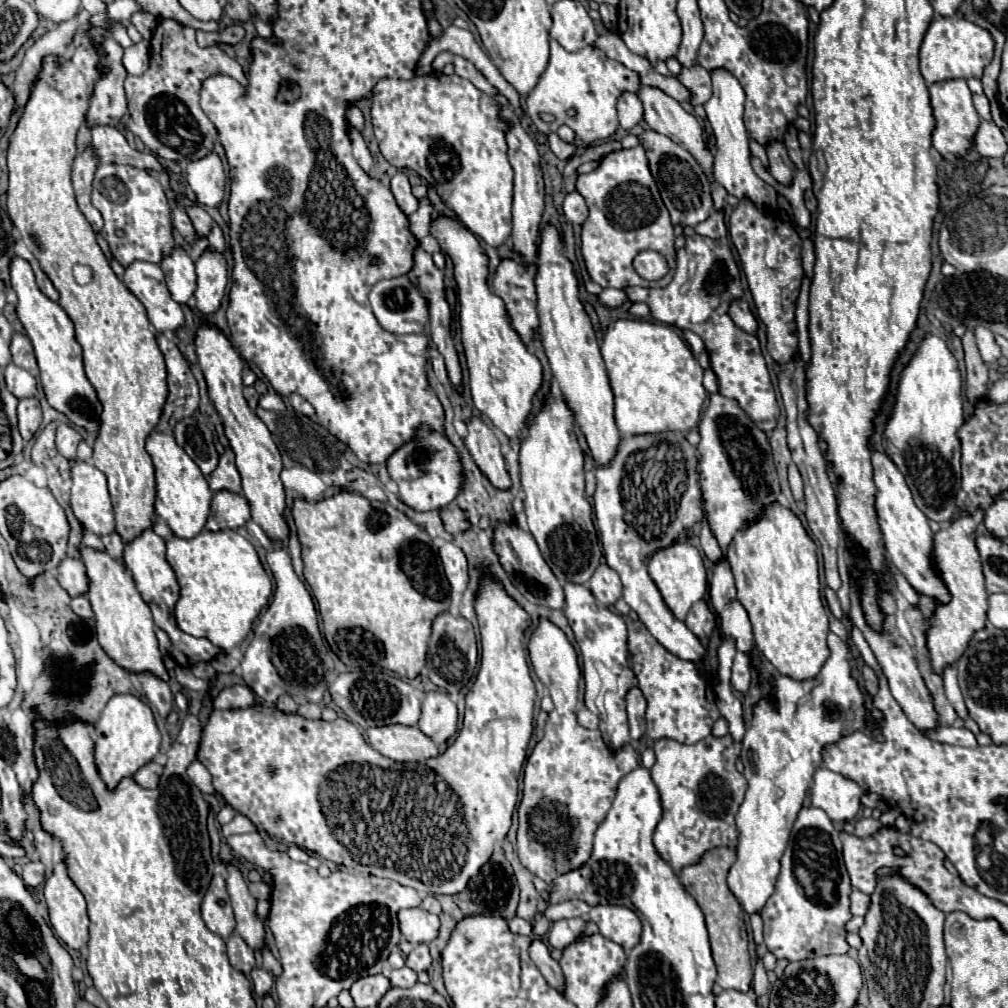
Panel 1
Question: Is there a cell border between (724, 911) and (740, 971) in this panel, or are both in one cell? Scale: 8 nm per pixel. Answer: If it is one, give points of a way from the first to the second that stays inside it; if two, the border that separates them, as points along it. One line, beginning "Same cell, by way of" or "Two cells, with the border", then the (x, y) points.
Same cell, by way of (733, 952)

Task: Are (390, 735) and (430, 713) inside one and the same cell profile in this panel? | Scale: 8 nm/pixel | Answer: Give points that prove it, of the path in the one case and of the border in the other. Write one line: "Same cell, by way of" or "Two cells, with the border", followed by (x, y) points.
Two cells, with the border (418, 727), (423, 734), (426, 734), (440, 747)

